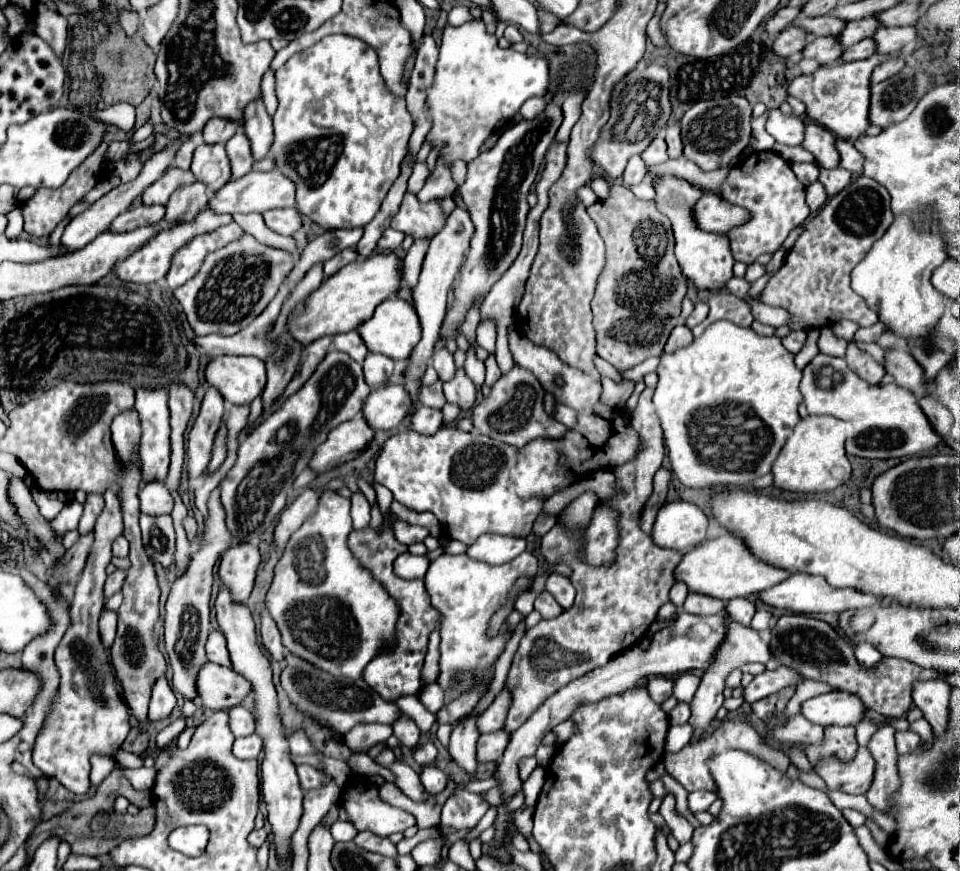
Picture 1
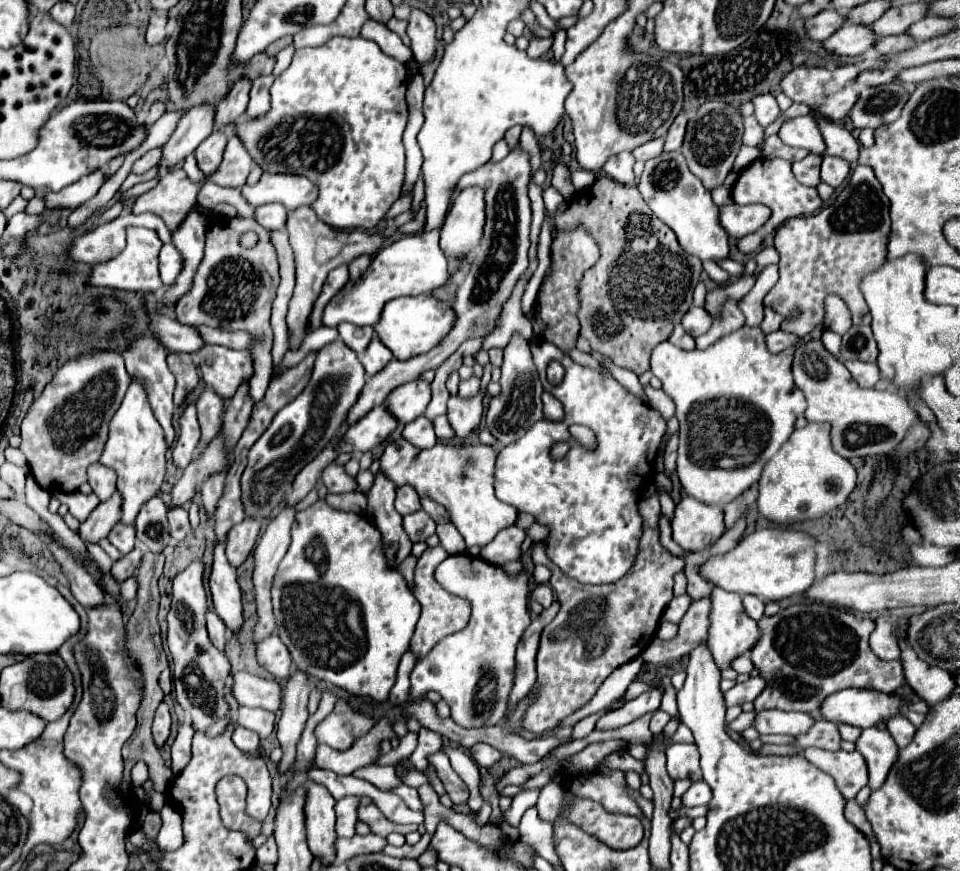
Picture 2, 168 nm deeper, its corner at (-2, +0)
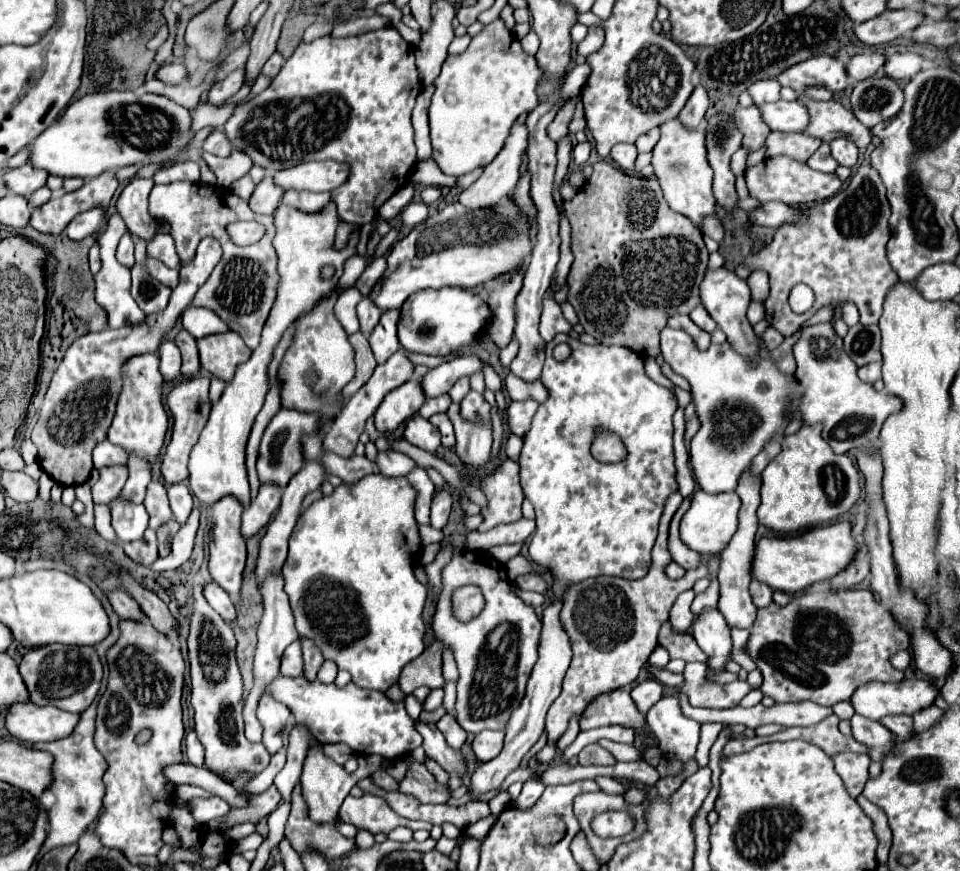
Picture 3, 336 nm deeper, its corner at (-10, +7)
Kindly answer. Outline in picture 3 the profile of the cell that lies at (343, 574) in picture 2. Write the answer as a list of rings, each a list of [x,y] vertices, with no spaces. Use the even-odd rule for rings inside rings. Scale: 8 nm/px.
[[[368,475],[364,477],[360,483],[356,483],[354,487],[346,487],[344,483],[338,485],[334,489],[332,495],[322,497],[318,501],[314,501],[298,519],[296,529],[290,535],[290,549],[288,549],[288,559],[282,567],[286,585],[284,591],[290,597],[290,607],[294,613],[294,625],[300,637],[312,639],[316,643],[316,647],[322,651],[324,659],[334,661],[338,665],[338,669],[344,669],[352,675],[352,681],[358,687],[364,689],[376,689],[376,691],[386,691],[390,685],[394,685],[400,677],[400,671],[406,663],[410,663],[412,659],[416,659],[422,651],[422,635],[424,635],[424,621],[422,621],[422,611],[426,605],[426,589],[424,585],[420,585],[412,573],[414,569],[414,561],[420,549],[420,537],[418,537],[418,523],[414,519],[414,497],[416,493],[410,489],[410,483],[406,479],[388,479],[384,475]]]

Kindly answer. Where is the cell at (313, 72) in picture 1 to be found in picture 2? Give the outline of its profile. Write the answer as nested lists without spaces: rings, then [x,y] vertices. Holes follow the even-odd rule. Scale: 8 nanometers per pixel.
[[[336,36],[336,38],[328,40],[326,44],[322,44],[318,48],[300,48],[300,50],[296,50],[292,64],[274,80],[274,84],[270,88],[272,104],[270,104],[268,114],[264,114],[264,118],[254,118],[252,122],[236,124],[234,132],[244,142],[244,148],[248,150],[252,160],[264,172],[286,172],[286,174],[298,174],[298,176],[310,178],[320,188],[320,194],[314,200],[312,208],[318,214],[318,218],[324,220],[328,226],[340,228],[340,230],[370,230],[370,228],[378,226],[384,220],[390,206],[400,198],[400,186],[404,184],[404,158],[406,156],[404,156],[402,134],[404,134],[404,126],[408,122],[408,106],[406,106],[406,98],[404,98],[406,84],[408,84],[406,64],[402,64],[396,58],[384,54],[376,42],[366,40],[362,36],[356,36],[356,38]]]

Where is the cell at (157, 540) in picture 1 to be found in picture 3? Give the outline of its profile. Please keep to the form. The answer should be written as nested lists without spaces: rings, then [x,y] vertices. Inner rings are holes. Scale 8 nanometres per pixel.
[[[152,481],[148,485],[146,491],[146,499],[144,499],[144,507],[150,515],[150,529],[158,529],[162,525],[166,525],[172,519],[172,509],[168,503],[168,493],[166,493],[166,485],[160,481]]]

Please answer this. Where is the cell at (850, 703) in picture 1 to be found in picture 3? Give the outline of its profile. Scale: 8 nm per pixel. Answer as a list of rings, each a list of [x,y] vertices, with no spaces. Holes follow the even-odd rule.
[[[902,679],[900,683],[870,681],[860,685],[850,703],[854,711],[868,719],[882,719],[886,715],[912,715],[934,703],[938,689],[926,679]]]

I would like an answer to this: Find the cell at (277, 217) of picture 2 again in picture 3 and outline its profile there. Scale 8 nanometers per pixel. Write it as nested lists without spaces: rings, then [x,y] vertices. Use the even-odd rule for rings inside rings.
[[[266,175],[256,185],[256,191],[254,191],[252,199],[250,199],[250,207],[252,207],[252,211],[262,213],[262,215],[274,215],[274,211],[282,203],[282,195],[284,195],[284,189],[276,187],[272,183],[272,177]]]

